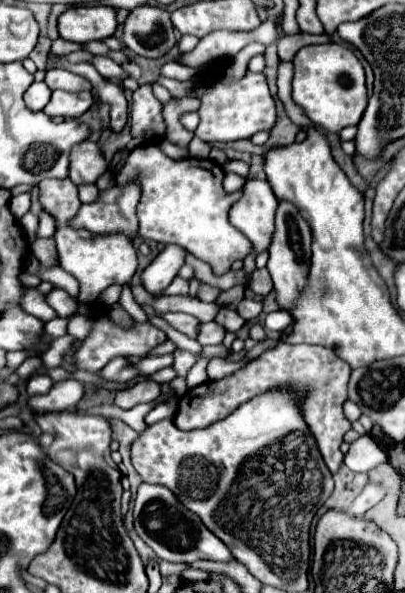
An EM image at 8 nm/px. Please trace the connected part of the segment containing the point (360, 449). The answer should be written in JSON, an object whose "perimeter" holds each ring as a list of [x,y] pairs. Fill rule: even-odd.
{"perimeter":[[[360,436],[350,444],[350,450],[344,456],[344,464],[356,474],[368,474],[372,468],[386,462],[386,452],[368,436]]]}

